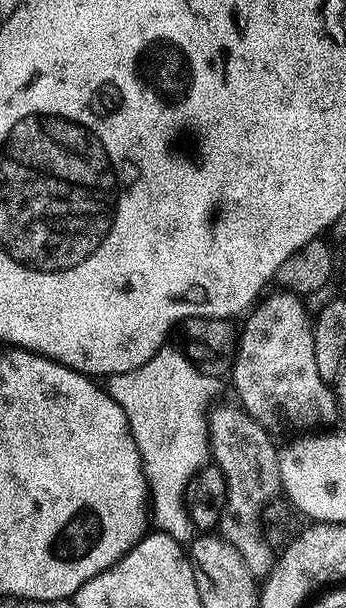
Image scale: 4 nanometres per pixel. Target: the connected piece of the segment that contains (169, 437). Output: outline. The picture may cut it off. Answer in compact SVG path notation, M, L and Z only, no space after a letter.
M171 347L159 348L157 354L153 354L145 366L137 366L137 370L110 377L105 387L121 406L143 458L143 472L147 476L149 498L153 503L154 527L160 532L168 532L174 540L187 542L193 536L188 492L209 460L209 409L212 407L211 399L219 392L219 384L212 373L204 372L186 352Z

